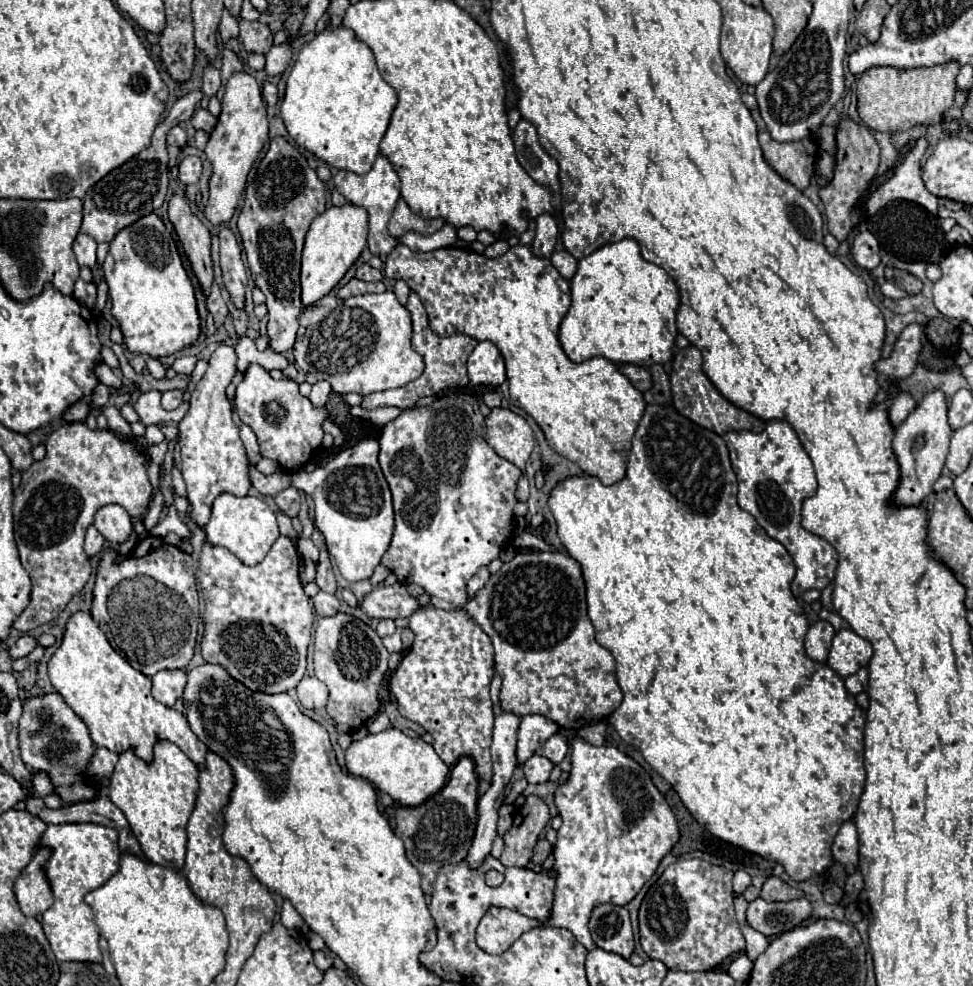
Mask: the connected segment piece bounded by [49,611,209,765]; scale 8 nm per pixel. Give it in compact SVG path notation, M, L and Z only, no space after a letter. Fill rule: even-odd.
M75 613L67 621L65 637L49 661L49 679L65 703L89 727L91 739L97 747L115 753L133 749L139 759L153 763L153 747L157 741L175 743L195 765L205 763L207 747L193 735L183 713L165 707L151 695L151 679L135 671L125 657L121 657L107 641L105 633L91 619L89 613Z

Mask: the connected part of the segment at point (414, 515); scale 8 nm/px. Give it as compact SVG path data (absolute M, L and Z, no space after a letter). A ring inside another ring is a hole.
M455 393L455 395L443 395L443 397L437 397L435 401L431 401L429 405L423 405L423 407L417 407L417 409L409 409L409 411L403 411L395 421L387 423L383 427L383 433L379 437L379 443L381 443L381 451L379 451L379 465L383 469L383 475L391 487L391 493L393 493L393 507L395 507L395 533L393 533L393 541L387 549L387 553L383 555L381 563L387 565L401 583L417 583L421 585L427 593L431 593L431 603L433 607L439 607L439 609L457 609L461 607L469 597L467 597L467 591L465 591L465 585L467 581L479 571L481 565L489 565L493 559L499 557L499 549L511 539L513 535L513 507L517 503L515 499L515 485L517 485L517 479L521 475L521 471L501 459L485 441L485 421L483 421L483 415L479 411L479 405L477 405L477 399L469 393Z

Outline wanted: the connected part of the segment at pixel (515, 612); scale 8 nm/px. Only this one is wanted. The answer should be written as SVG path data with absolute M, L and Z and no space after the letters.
M525 551L491 575L487 585L461 607L491 639L495 647L495 671L503 679L499 703L503 711L519 717L541 713L563 729L581 729L609 717L621 705L621 689L615 679L613 655L595 641L593 625L587 617L585 581L581 565L567 553Z

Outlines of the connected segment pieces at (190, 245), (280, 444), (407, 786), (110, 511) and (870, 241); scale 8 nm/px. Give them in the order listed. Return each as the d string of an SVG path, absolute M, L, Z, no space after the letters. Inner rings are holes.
M173 195L169 201L169 221L173 223L179 241L183 243L183 249L205 295L209 295L209 287L213 283L209 229L199 221L197 215L191 213L189 203L179 195Z
M249 365L245 379L239 383L235 393L235 411L243 423L247 423L257 435L261 457L277 461L285 473L303 469L313 451L323 445L323 423L329 419L327 407L313 407L309 397L299 393L295 381L275 381L263 367Z
M393 727L375 735L369 733L361 741L353 741L345 751L345 759L351 775L371 781L379 791L391 795L405 807L421 805L425 799L441 791L449 775L449 767L439 759L429 743L425 743L421 737L407 737Z
M105 505L95 513L95 523L97 531L109 541L109 543L125 543L131 533L133 533L133 525L131 525L131 517L129 513L119 507L119 505Z
M863 231L855 237L851 255L863 269L875 269L881 263L882 248L873 233Z

